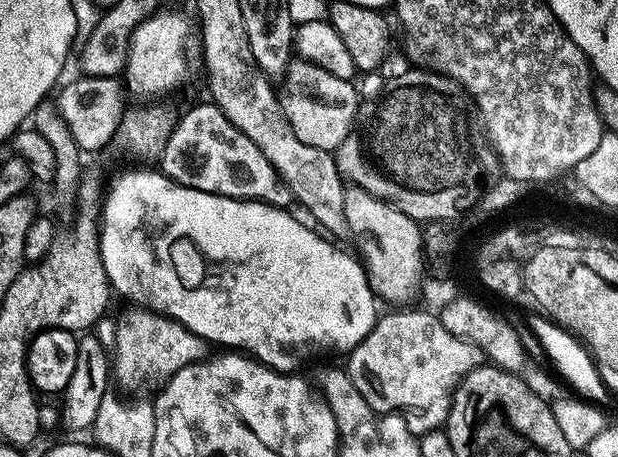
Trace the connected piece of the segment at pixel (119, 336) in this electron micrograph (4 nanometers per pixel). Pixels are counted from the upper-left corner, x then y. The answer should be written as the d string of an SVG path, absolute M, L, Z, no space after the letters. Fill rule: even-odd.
M126 308L118 320L118 328L114 332L114 354L112 350L112 366L122 378L131 378L134 382L146 382L151 378L157 384L165 383L180 368L184 368L192 362L201 361L207 357L208 343L200 336L196 336L191 330L188 330L178 322L171 321L170 318L163 317L162 314L156 314L152 310L141 308Z

